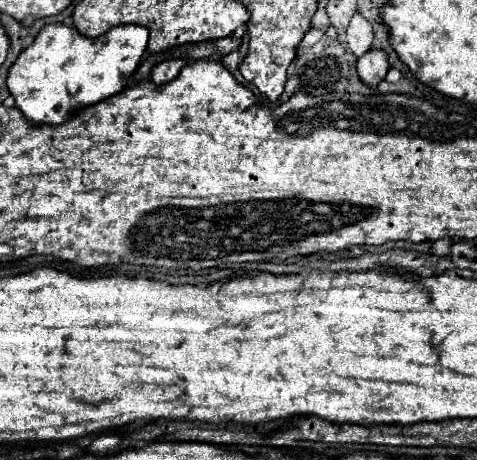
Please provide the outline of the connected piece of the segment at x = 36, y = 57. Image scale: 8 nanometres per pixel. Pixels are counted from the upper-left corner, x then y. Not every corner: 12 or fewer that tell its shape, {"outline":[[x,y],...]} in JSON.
{"outline":[[44,26],[8,72],[16,108],[62,124],[118,94],[148,28]]}

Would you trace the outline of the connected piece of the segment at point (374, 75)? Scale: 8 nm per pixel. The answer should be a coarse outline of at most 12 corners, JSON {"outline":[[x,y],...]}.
{"outline":[[368,50],[358,58],[364,84],[376,86],[390,64],[384,50]]}

